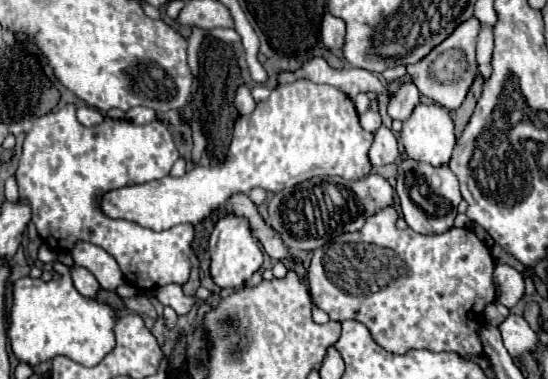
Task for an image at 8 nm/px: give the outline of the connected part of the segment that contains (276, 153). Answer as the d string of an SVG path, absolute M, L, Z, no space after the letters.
M310 80L276 84L266 102L258 102L256 110L250 116L240 116L240 120L234 126L234 134L232 134L232 142L230 142L226 160L218 168L196 166L180 178L166 176L166 178L160 178L154 182L134 184L134 186L124 186L120 190L112 190L110 194L104 196L102 210L110 218L132 220L150 230L168 230L168 228L172 228L176 224L184 224L184 222L194 224L194 222L208 218L214 210L224 208L234 194L248 194L252 188L262 188L266 192L276 194L286 186L296 186L314 176L334 176L336 174L346 180L364 178L372 170L372 164L368 160L368 150L372 146L372 140L374 140L374 136L360 126L358 112L354 108L352 100L346 94L342 94L340 90L334 90L332 86L314 84Z

